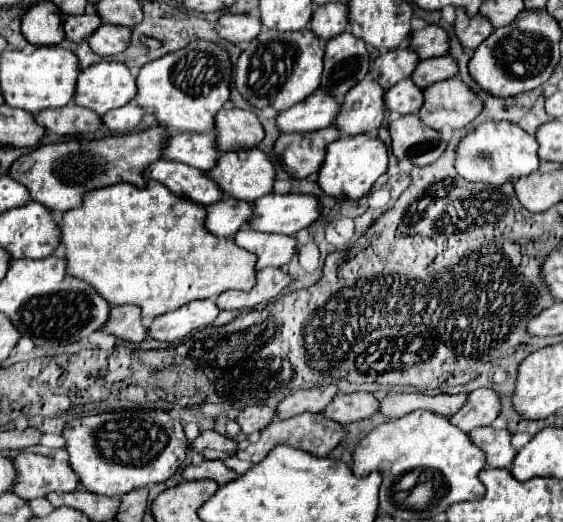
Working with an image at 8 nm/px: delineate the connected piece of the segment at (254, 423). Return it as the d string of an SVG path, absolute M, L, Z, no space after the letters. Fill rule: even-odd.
M246 406L238 416L236 422L244 434L258 434L272 422L276 412L270 406Z

